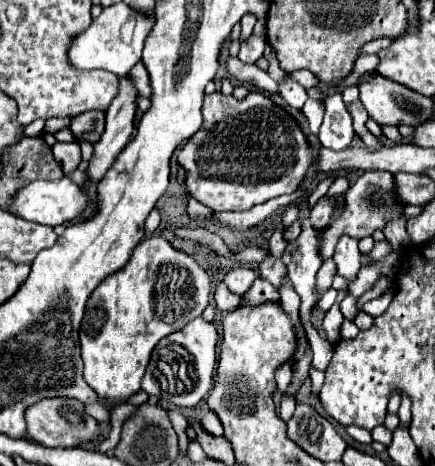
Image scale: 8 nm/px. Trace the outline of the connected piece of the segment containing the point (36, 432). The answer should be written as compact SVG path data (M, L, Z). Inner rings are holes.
M46 398L38 400L34 406L26 408L24 412L28 434L42 446L58 448L58 446L80 446L82 442L92 442L98 434L98 422L84 412L82 402L72 398Z

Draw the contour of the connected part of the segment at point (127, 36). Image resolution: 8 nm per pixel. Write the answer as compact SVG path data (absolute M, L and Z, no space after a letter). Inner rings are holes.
M122 2L116 6L108 6L102 10L98 18L92 20L92 24L84 32L74 36L68 48L68 62L82 72L98 68L98 70L108 70L116 76L126 76L130 68L140 60L144 40L152 26L154 26L154 20L144 18L142 14L134 12L130 6Z

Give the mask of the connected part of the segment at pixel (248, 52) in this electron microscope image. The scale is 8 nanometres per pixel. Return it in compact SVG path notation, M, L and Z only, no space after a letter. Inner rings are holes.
M252 34L246 42L240 42L238 58L240 58L242 62L246 62L246 64L254 64L254 62L260 58L260 54L264 52L264 44L266 44L266 40L264 40L262 36Z

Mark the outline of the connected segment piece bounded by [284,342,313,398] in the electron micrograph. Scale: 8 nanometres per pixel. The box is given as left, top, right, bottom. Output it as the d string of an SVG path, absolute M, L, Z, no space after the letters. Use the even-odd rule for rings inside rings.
M309 342L308 347L309 349L306 352L306 356L303 356L300 360L296 360L296 364L294 364L292 382L290 382L290 386L286 388L286 392L284 392L286 396L292 396L292 398L294 398L296 392L298 392L302 386L302 383L309 377L309 369L313 355Z

